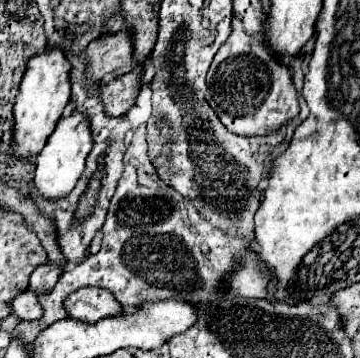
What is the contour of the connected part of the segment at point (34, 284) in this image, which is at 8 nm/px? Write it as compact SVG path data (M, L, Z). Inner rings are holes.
M45 263L45 265L39 265L33 273L31 273L31 279L29 279L29 289L41 297L43 293L49 293L49 289L55 287L57 279L61 275L61 269L53 263Z

